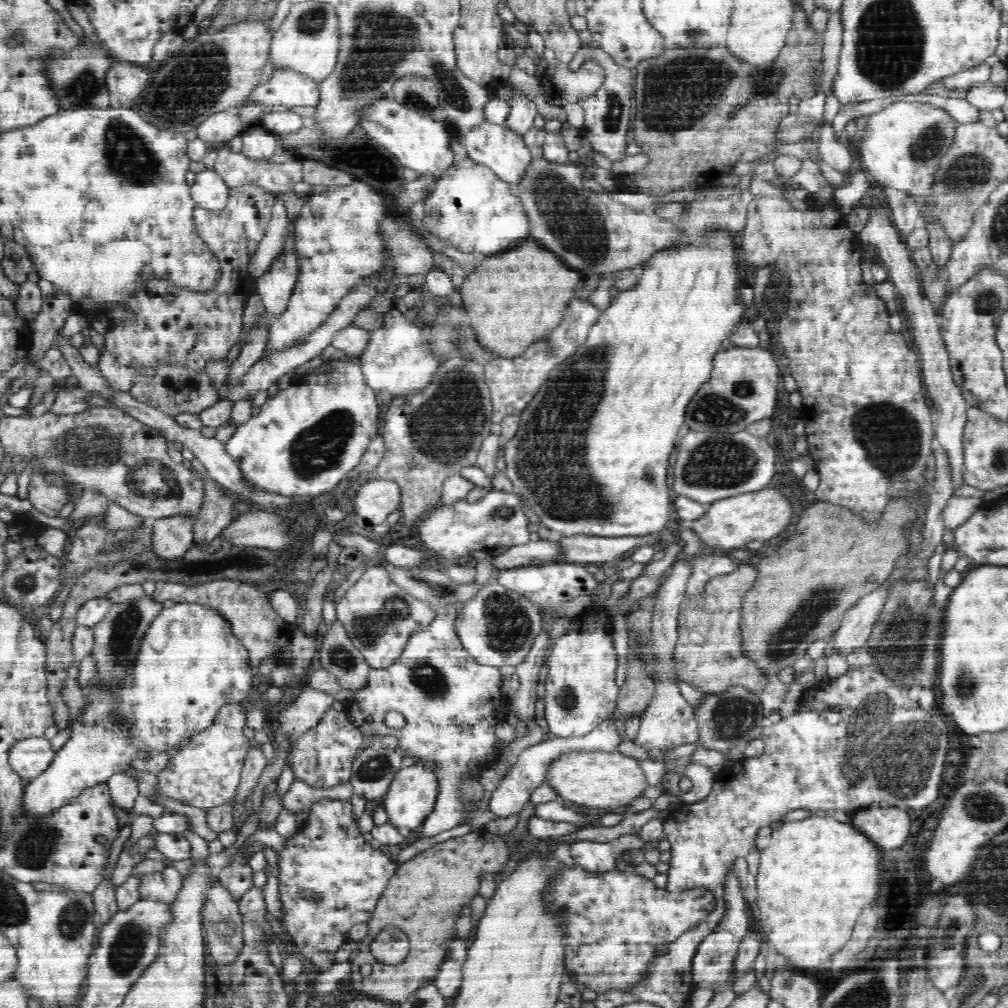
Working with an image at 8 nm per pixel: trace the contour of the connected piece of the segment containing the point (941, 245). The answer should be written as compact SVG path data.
M896 102L872 114L862 130L859 145L862 166L877 180L880 187L900 189L916 198L922 210L921 223L929 234L929 248L932 260L946 264L953 249L953 240L944 223L936 214L934 186L936 172L948 148L952 146L957 124L951 116L935 106L917 102Z

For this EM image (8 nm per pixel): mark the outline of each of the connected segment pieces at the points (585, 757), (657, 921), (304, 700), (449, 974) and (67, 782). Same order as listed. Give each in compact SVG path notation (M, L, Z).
M620 751L572 752L556 760L546 777L552 781L563 800L594 809L613 807L622 810L636 798L642 798L650 788L642 762Z
M570 863L567 870L557 879L559 884L552 888L556 907L568 907L568 938L566 938L566 970L574 973L574 979L596 993L616 987L631 987L643 973L658 946L673 941L679 934L698 927L716 908L716 893L704 886L694 886L677 894L665 888L657 888L652 880L634 873L632 867L625 872L616 870L606 875L592 876Z
M304 687L294 703L279 715L282 732L293 741L303 730L313 727L319 716L335 703L334 694Z
M454 940L451 945L451 952L446 956L446 962L442 964L440 972L436 974L433 984L437 991L449 1001L455 999L460 992L463 980L464 962L467 959L468 942Z
M179 602L174 606L166 606L162 608L160 613L148 623L140 642L138 643L136 652L129 658L128 664L121 672L119 677L112 677L106 679L104 675L100 675L100 671L96 670L93 675L89 676L87 683L84 683L81 687L81 707L77 708L77 711L70 718L67 724L68 738L66 742L62 744L59 750L53 752L52 758L49 763L44 767L44 770L30 779L30 782L26 788L26 794L24 794L25 804L27 804L27 810L31 814L38 816L44 816L44 814L50 814L54 808L60 808L60 805L66 804L66 802L72 800L73 796L78 796L84 788L91 787L92 785L107 781L112 776L124 773L128 768L132 768L132 762L134 760L147 759L153 754L173 751L173 748L183 739L191 737L204 728L208 728L216 718L218 711L224 705L230 703L240 703L244 698L249 699L250 690L254 689L254 670L252 670L252 664L250 664L249 652L247 648L238 640L232 632L228 621L224 620L222 616L206 609L198 604Z

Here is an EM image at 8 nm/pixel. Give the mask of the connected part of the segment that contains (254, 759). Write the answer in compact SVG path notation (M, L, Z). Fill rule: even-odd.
M258 742L254 748L246 751L246 756L241 770L241 779L237 790L238 804L234 810L234 817L240 816L244 809L243 800L246 796L251 796L256 784L258 783L262 769L269 764L270 760L266 759L262 744Z

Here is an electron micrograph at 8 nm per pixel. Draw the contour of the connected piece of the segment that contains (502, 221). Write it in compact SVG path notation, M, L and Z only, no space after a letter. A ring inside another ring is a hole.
M472 158L456 162L444 178L435 182L432 196L425 201L423 224L424 233L432 242L437 238L447 240L452 246L463 252L473 252L480 257L488 256L511 248L518 242L528 238L528 223L517 194L513 189L514 182L506 181L491 168L480 164Z

